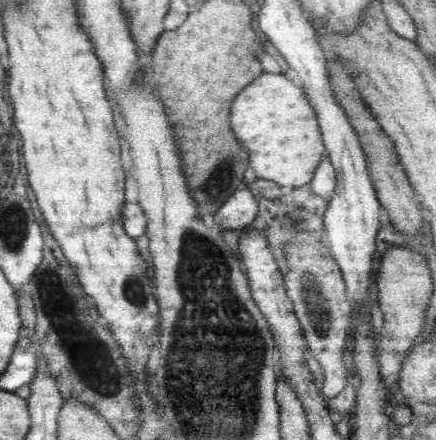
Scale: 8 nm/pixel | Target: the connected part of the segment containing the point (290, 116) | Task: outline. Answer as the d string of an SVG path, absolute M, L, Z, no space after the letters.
M262 73L236 97L232 103L232 132L238 138L242 147L248 149L250 167L254 169L257 178L262 178L278 184L280 187L307 187L316 171L316 167L326 154L322 143L320 128L314 108L308 102L302 88L288 80L284 74Z

